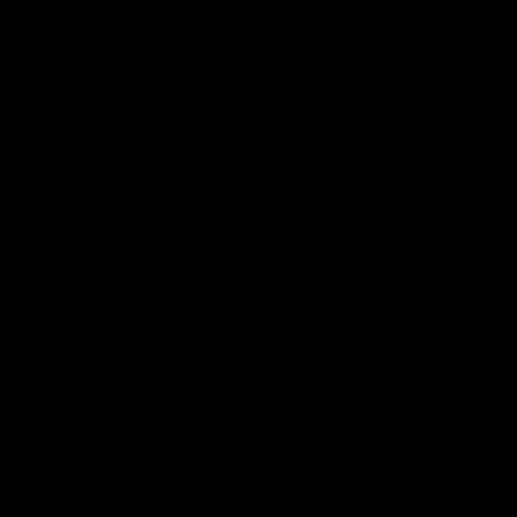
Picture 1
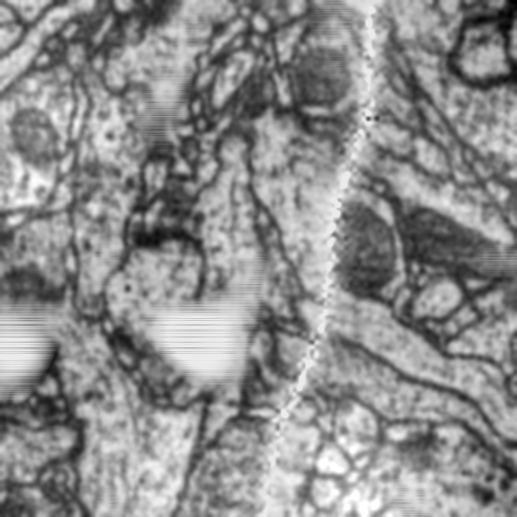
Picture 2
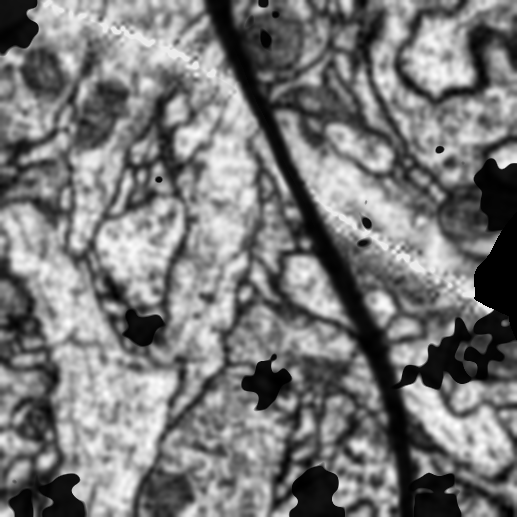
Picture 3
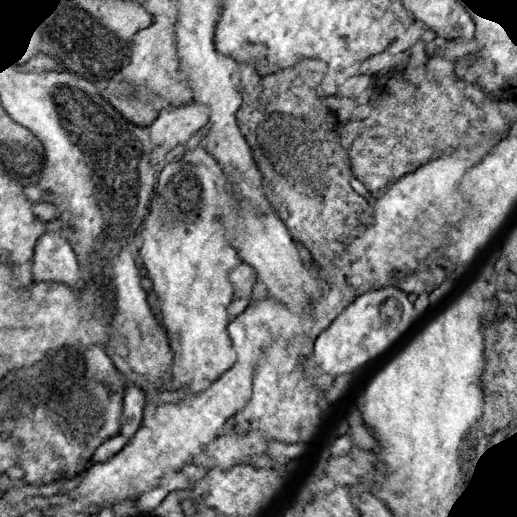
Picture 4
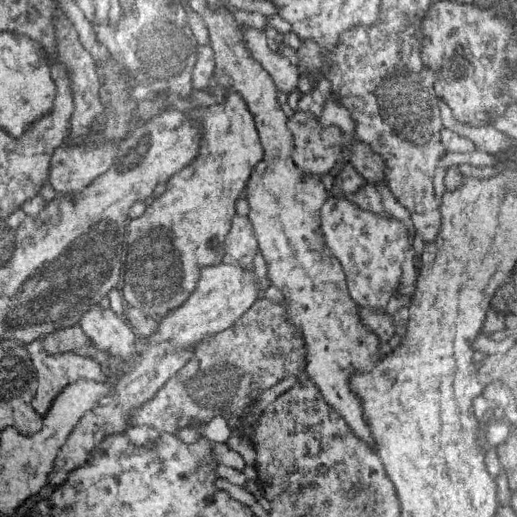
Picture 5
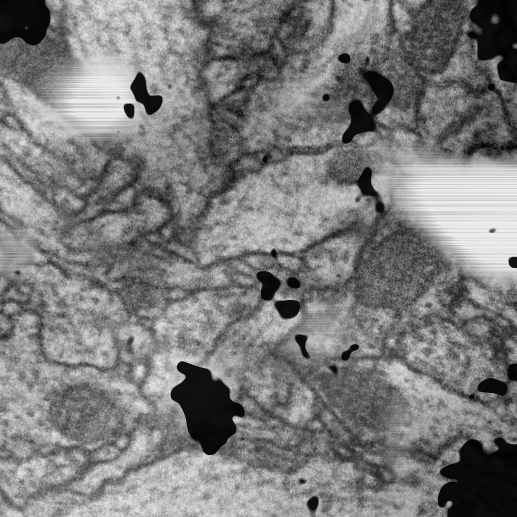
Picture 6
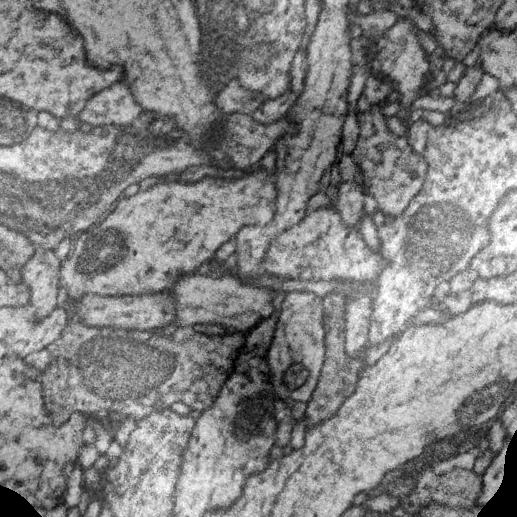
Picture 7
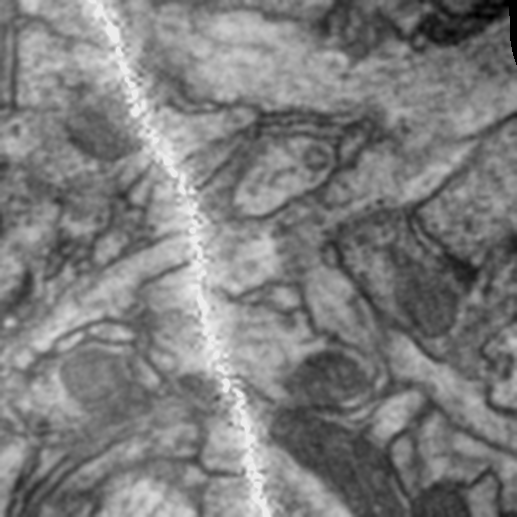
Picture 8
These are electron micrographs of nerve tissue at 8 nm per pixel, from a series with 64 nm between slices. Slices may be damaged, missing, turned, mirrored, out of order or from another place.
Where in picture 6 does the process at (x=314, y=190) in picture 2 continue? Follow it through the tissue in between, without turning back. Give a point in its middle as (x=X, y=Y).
(x=288, y=205)

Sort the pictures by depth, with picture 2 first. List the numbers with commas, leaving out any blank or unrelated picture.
2, 3, 5, 8, 4, 7, 6

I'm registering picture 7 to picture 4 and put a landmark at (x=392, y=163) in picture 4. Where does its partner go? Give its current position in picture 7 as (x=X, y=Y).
(x=168, y=447)

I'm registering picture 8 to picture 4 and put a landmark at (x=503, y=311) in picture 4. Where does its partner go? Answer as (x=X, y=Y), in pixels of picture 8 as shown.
(x=339, y=8)

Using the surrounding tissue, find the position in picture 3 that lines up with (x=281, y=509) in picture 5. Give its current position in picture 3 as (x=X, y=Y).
(x=256, y=500)

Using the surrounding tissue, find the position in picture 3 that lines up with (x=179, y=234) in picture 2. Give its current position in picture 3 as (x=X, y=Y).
(x=171, y=187)

